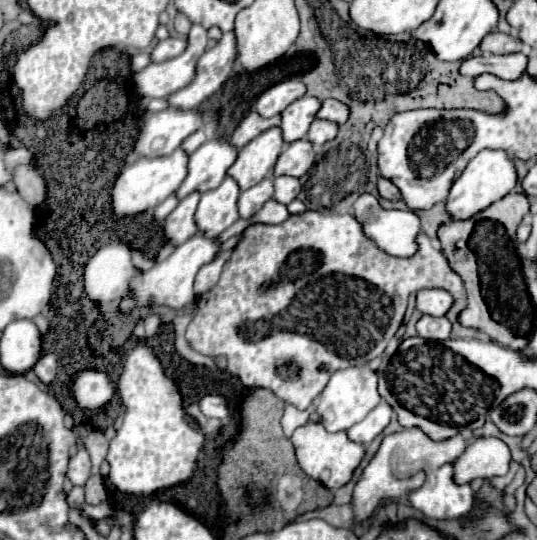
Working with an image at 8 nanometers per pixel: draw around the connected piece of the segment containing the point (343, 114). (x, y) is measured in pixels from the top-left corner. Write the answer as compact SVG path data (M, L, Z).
M327 98L327 100L323 100L321 110L317 112L317 118L323 118L323 120L335 122L335 124L343 124L349 118L349 108L333 98Z

